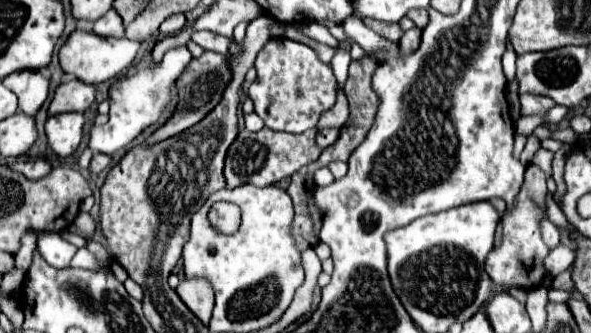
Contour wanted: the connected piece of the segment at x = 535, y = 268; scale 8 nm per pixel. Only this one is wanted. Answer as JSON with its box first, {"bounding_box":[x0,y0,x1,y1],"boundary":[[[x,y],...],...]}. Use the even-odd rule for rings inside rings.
{"bounding_box":[485,163,549,289],"boundary":[[[533,163],[527,167],[525,183],[519,193],[517,205],[511,213],[505,213],[505,217],[503,217],[503,241],[499,247],[495,247],[487,255],[485,271],[489,273],[489,277],[495,283],[505,285],[507,289],[511,289],[511,287],[533,289],[533,287],[539,287],[545,277],[543,259],[547,257],[549,249],[543,243],[541,231],[539,231],[539,219],[545,213],[545,193],[547,193],[545,179],[547,179],[547,175],[543,175],[543,171],[539,171],[539,167],[535,167]]]}

